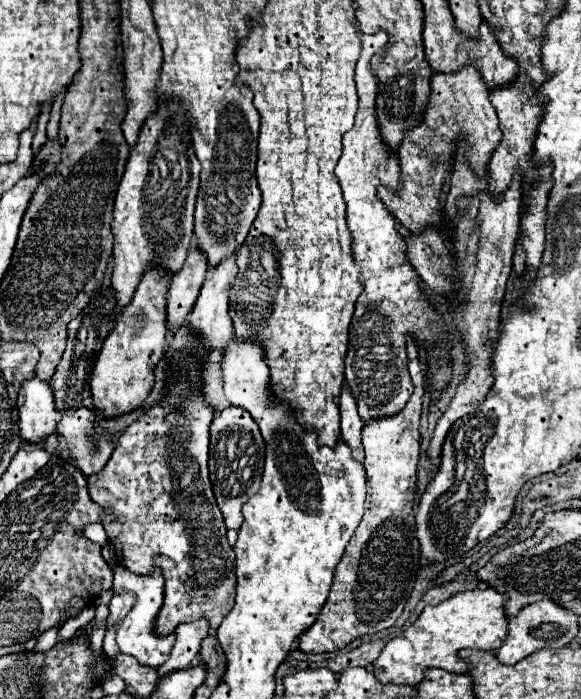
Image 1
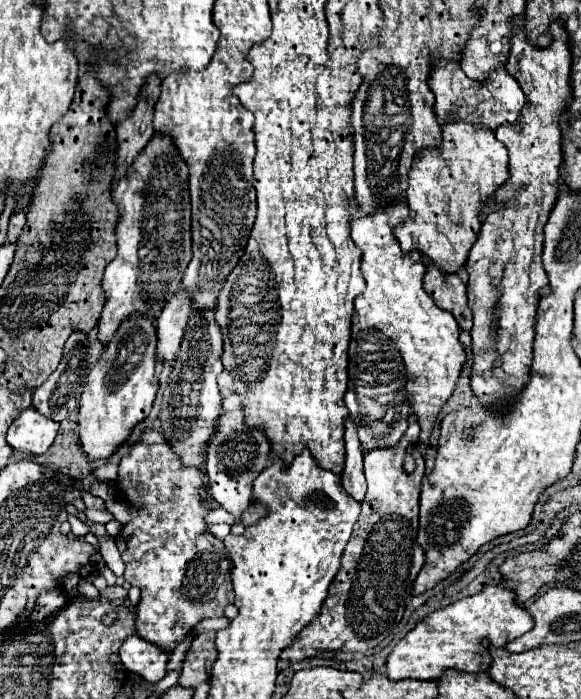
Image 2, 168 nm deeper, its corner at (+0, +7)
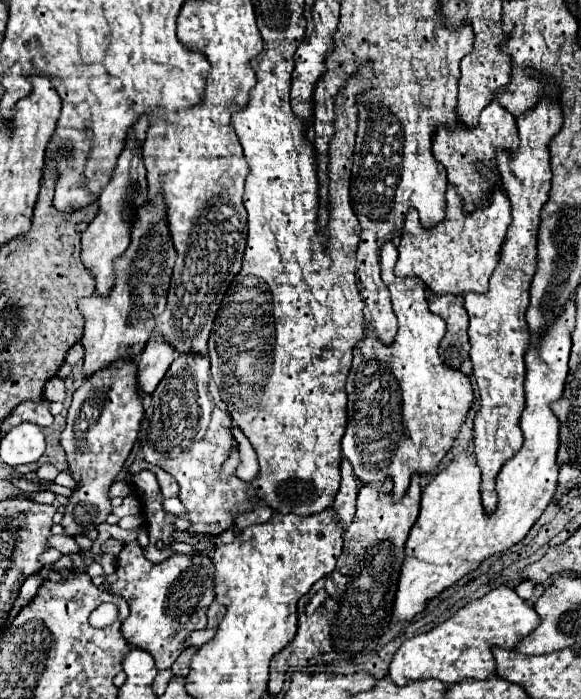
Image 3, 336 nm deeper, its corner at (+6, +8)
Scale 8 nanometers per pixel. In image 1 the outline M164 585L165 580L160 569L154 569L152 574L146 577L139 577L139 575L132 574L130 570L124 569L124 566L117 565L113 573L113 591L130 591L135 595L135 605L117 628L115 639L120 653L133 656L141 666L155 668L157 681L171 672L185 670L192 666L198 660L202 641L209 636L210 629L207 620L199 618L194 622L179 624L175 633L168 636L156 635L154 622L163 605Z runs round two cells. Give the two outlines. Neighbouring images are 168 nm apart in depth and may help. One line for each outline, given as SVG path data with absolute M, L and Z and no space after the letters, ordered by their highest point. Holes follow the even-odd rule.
M124 566L115 568L113 573L113 591L130 591L135 595L135 605L129 614L123 619L122 624L117 628L116 642L120 653L133 656L141 666L148 666L157 669L169 659L175 643L175 633L160 637L156 635L154 622L156 615L160 612L164 599L165 580L160 569L154 569L152 574L146 577L132 574L130 570L124 569Z
M204 618L182 623L175 631L175 643L169 659L156 669L157 681L171 672L185 670L198 660L202 641L209 636L210 625Z

